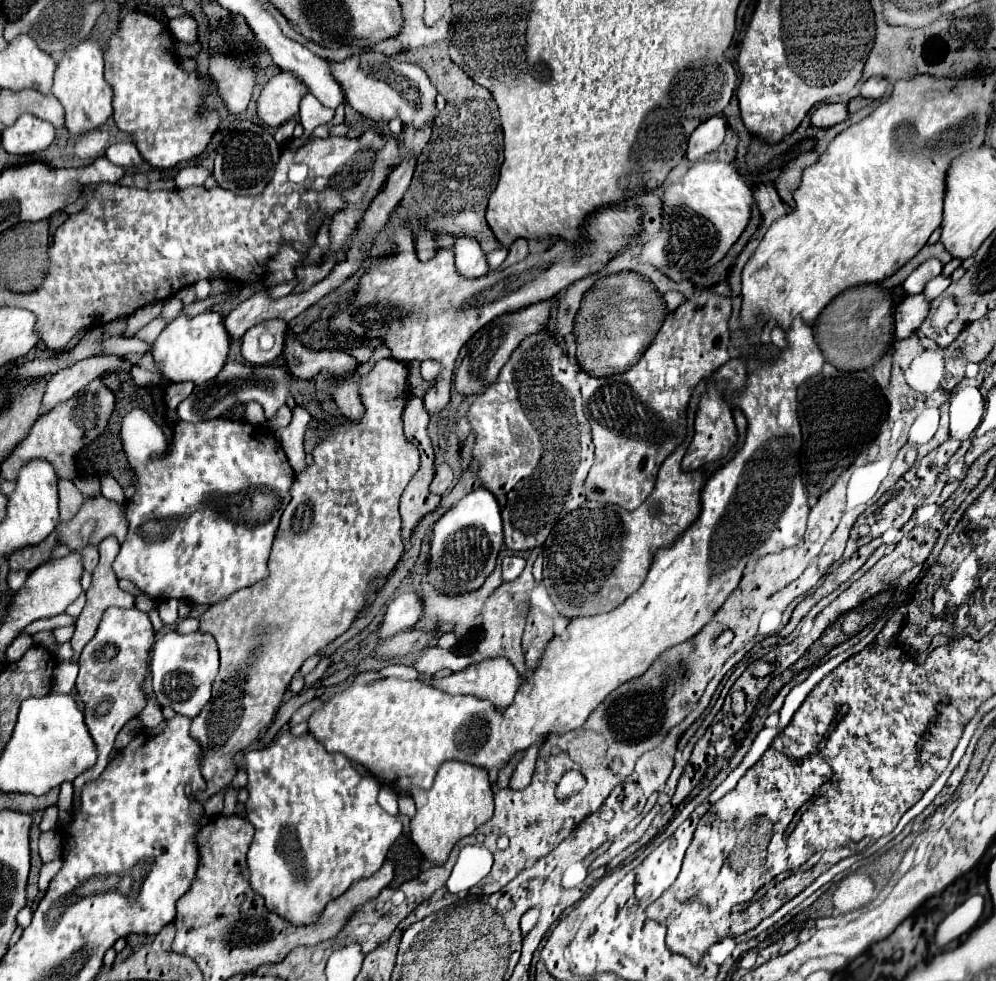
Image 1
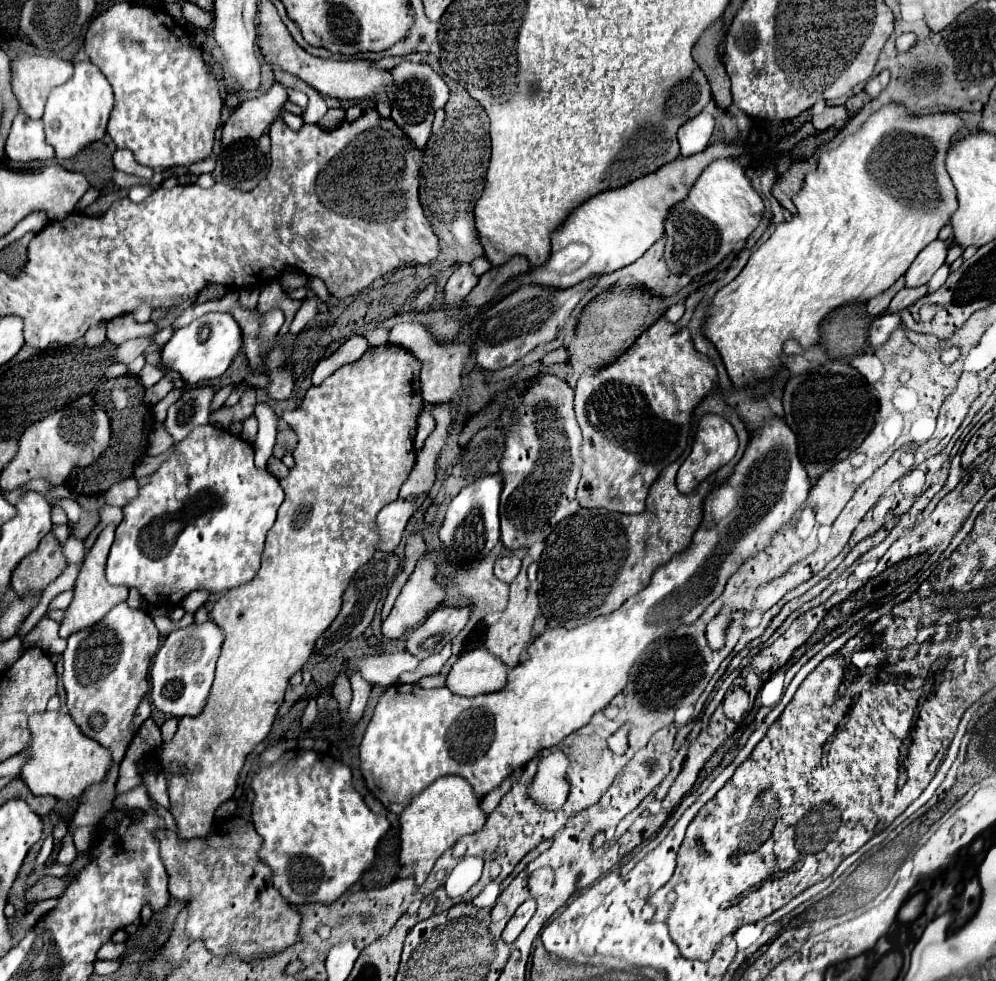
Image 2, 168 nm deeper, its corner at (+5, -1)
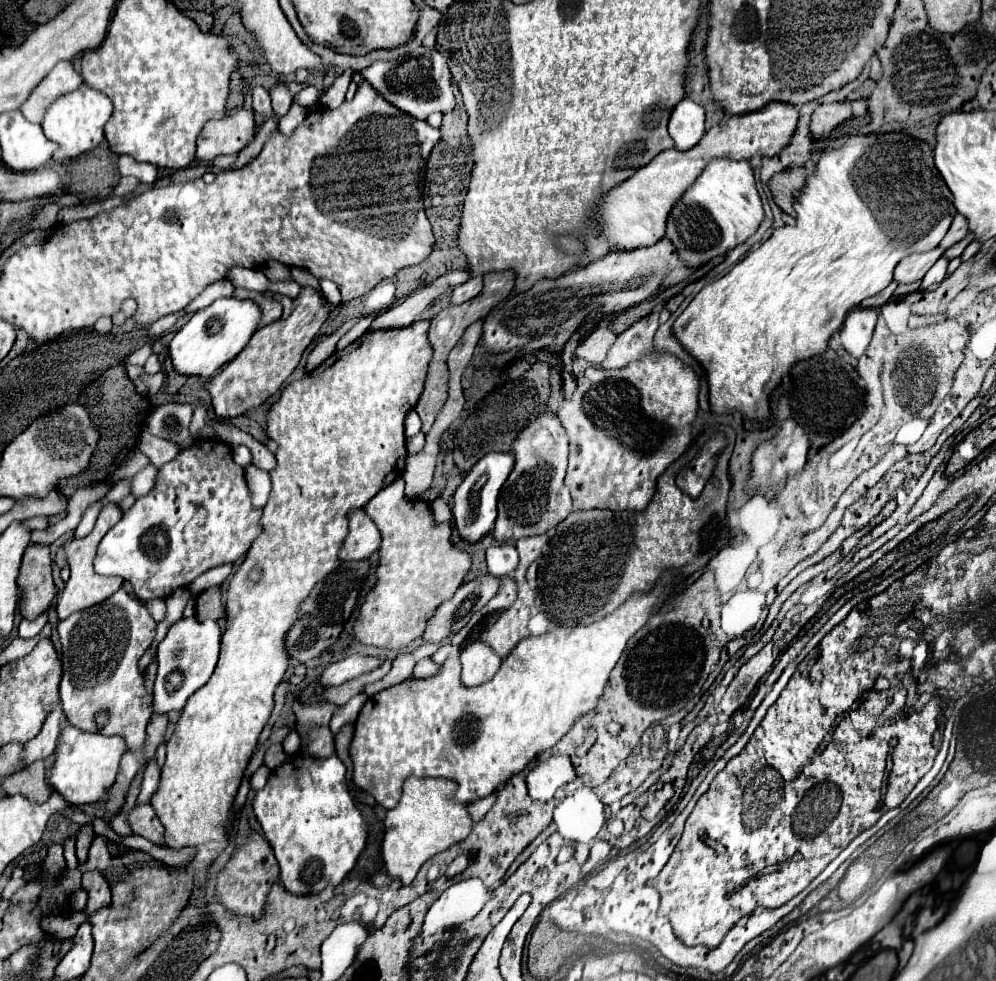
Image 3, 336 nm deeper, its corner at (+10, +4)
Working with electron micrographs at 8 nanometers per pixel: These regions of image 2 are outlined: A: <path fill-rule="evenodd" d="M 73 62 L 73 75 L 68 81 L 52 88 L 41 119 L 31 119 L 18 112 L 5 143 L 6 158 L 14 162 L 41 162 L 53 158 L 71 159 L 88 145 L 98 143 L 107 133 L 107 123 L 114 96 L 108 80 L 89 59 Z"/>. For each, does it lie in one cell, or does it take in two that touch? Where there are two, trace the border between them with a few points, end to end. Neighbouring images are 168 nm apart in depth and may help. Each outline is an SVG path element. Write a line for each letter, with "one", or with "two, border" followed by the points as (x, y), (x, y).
A: two, border (41, 119), (46, 141), (54, 150), (55, 157)

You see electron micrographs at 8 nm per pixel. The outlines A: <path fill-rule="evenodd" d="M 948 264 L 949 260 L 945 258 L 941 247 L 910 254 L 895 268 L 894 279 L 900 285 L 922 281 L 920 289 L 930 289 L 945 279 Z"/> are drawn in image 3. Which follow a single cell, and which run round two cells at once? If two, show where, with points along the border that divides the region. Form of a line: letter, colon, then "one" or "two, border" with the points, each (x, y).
A: two, border (943, 255), (926, 271), (922, 280)

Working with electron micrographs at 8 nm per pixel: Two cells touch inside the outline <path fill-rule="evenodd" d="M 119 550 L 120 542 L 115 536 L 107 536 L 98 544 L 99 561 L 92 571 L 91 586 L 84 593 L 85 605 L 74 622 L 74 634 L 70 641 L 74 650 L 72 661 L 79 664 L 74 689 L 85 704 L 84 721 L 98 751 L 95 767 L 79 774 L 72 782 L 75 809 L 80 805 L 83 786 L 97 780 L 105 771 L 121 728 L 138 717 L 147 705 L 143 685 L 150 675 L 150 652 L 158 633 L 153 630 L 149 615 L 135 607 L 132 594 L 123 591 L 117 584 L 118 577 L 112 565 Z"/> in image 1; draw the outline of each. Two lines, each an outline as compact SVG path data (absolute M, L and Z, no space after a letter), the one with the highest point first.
M107 536L107 538L98 544L99 561L92 571L93 578L91 580L91 586L89 586L89 590L84 593L86 596L84 608L74 622L74 634L70 641L72 649L74 650L74 656L72 656L73 662L78 661L78 657L81 655L83 648L89 643L89 640L93 638L94 634L96 634L98 624L101 622L105 611L112 607L125 609L135 607L135 598L129 592L119 588L119 584L117 584L118 577L115 575L114 570L112 570L113 561L117 557L117 554L119 554L119 550L120 542L118 542L115 536Z
M136 607L109 608L103 613L96 634L76 661L79 664L79 675L74 689L85 704L84 721L96 745L98 760L94 768L79 774L72 782L75 809L80 805L83 786L97 780L105 771L108 756L114 751L114 742L121 728L129 720L138 717L147 705L147 693L143 685L150 675L150 652L158 636L153 629L149 615Z

